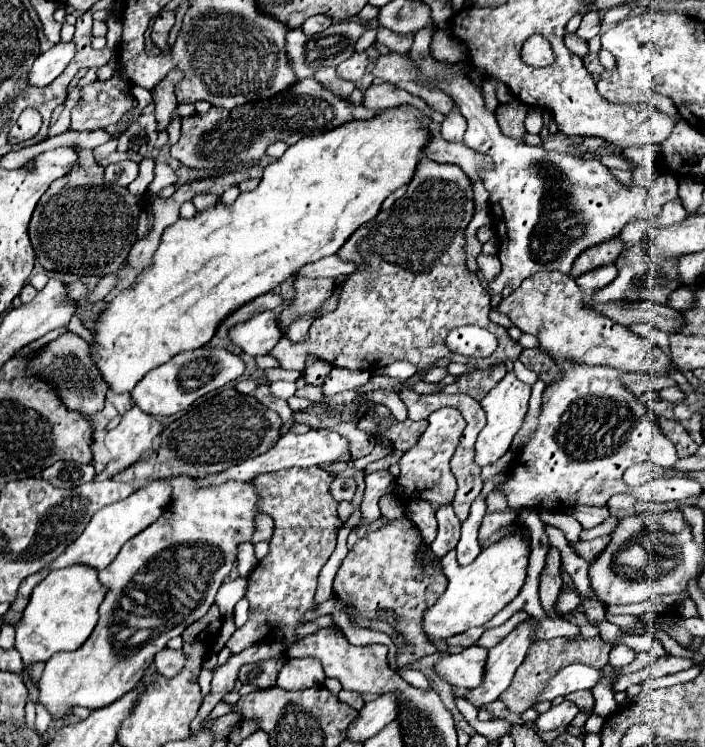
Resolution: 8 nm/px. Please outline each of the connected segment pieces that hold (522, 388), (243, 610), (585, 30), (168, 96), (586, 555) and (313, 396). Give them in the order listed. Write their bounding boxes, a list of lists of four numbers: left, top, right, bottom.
[[474,371,532,467],[233,599,249,628],[576,11,602,41],[152,69,182,129],[574,537,608,561],[296,385,324,401]]

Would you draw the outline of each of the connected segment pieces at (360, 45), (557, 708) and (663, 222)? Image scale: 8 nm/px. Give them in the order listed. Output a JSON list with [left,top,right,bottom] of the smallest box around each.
[[355,29,377,52],[534,701,578,731],[656,199,686,227]]

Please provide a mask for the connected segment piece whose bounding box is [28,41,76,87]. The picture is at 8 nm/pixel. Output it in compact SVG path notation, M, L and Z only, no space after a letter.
M74 41L56 43L52 49L42 53L34 61L34 67L30 69L30 75L28 75L30 85L44 87L44 85L52 83L66 69L66 65L74 59L74 55L76 55Z

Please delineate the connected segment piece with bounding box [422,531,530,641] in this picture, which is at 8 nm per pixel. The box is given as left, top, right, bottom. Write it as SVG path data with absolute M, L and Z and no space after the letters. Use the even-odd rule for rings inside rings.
M510 531L510 535L504 535L500 541L482 549L482 553L470 565L460 566L456 559L456 549L449 551L441 558L441 567L447 576L448 585L444 595L424 615L422 629L426 637L440 641L448 639L450 635L462 633L470 627L488 623L520 593L526 581L528 559L530 559L528 539L518 531ZM482 573L488 573L488 579Z

